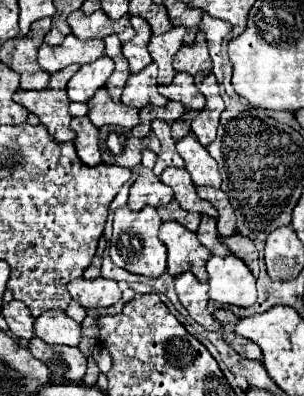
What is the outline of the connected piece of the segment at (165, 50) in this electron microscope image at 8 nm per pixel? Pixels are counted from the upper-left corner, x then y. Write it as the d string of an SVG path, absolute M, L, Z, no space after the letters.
M177 26L171 28L165 34L159 36L151 36L149 42L149 54L153 58L153 62L159 66L159 84L169 84L175 76L175 70L171 66L171 60L175 56L175 52L183 46L183 36L185 36L185 28Z

